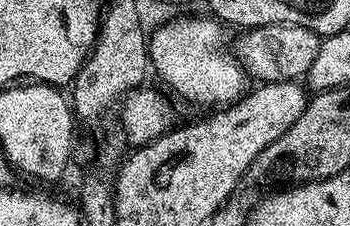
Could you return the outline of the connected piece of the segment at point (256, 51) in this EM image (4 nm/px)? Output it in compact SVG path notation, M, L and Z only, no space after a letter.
M285 24L247 28L240 34L243 35L235 42L234 57L242 64L248 75L259 84L294 82L310 75L311 65L313 60L317 60L321 41L320 35L313 33L309 28L286 26Z

